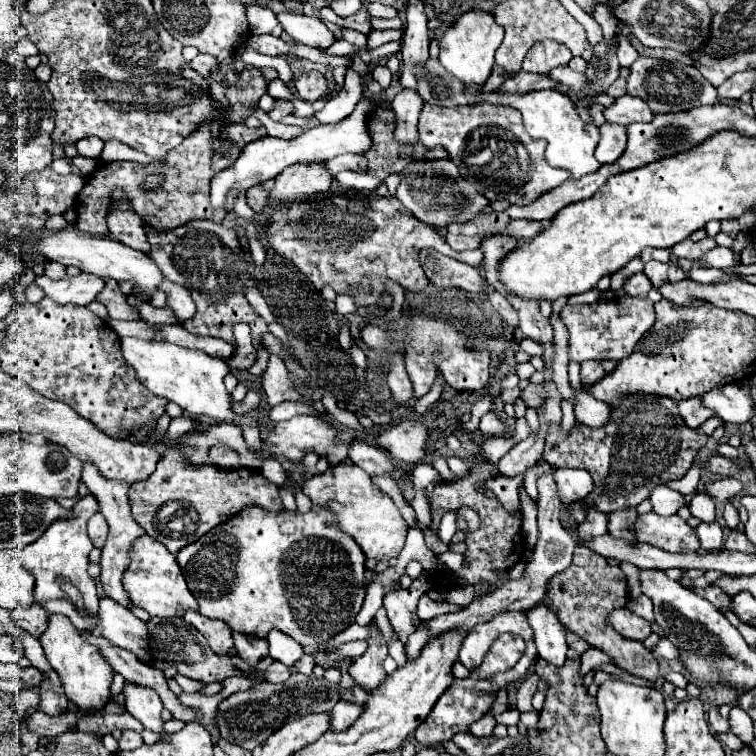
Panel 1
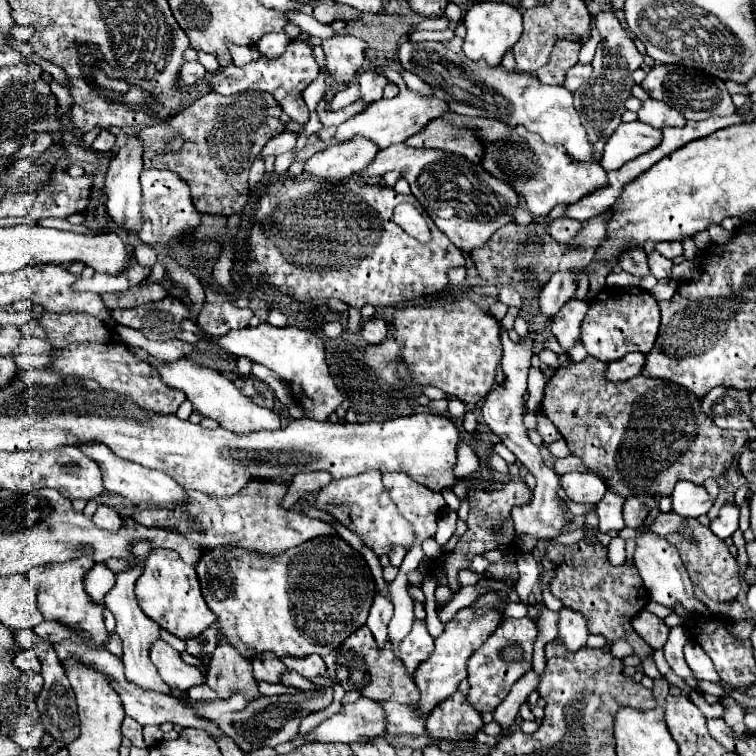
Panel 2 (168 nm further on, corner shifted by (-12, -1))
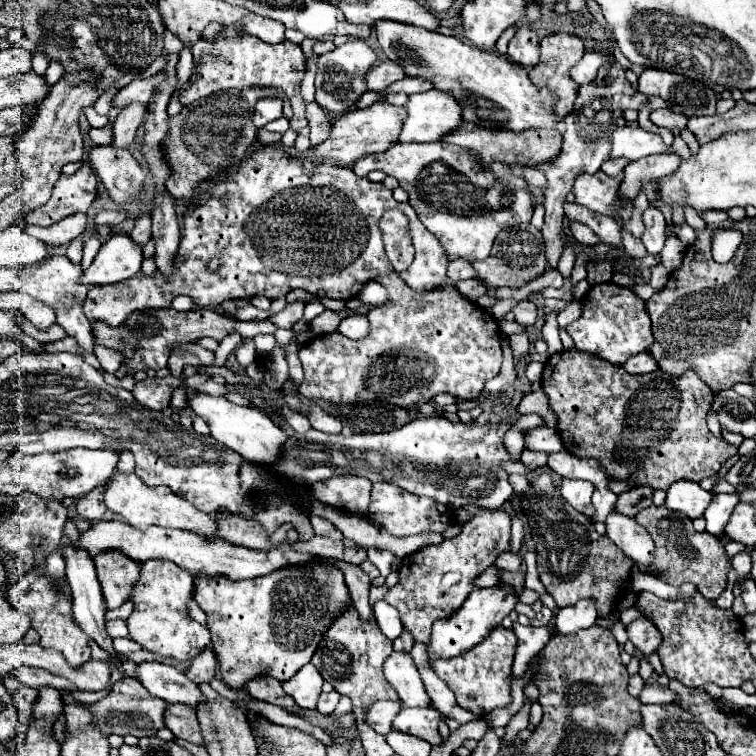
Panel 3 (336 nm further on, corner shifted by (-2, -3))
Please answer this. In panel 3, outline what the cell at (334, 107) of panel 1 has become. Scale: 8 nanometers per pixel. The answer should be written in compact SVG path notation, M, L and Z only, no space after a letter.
M384 62L384 64L376 64L372 66L366 74L364 74L364 82L366 82L366 88L368 90L374 90L374 92L380 92L384 90L386 86L390 86L392 82L404 78L402 74L402 68L394 62Z

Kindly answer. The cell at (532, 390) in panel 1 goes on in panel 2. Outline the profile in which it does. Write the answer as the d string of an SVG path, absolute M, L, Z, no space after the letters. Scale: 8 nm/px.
M586 356L580 364L570 362L566 366L558 366L546 384L542 412L560 430L568 442L570 452L582 458L592 472L604 474L612 492L624 498L636 494L664 496L672 494L672 488L678 480L692 480L694 484L702 484L706 478L718 478L748 444L748 432L716 428L716 424L704 416L700 398L686 388L670 384L670 380L648 376L636 376L616 384L604 380L604 368L606 364L592 356Z

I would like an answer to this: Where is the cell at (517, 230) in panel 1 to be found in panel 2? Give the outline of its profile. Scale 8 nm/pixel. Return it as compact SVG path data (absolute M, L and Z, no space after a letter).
M558 218L552 226L550 226L550 234L552 238L556 238L560 244L566 244L570 242L582 228L582 222L576 222L576 220L568 220L568 218Z

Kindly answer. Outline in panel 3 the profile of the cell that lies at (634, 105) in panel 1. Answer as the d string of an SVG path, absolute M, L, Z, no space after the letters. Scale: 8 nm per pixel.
M664 108L664 110L654 110L652 114L650 114L650 120L656 124L656 126L664 126L664 128L668 128L668 130L682 130L682 128L686 128L686 116L682 116L682 114L674 114L672 110L668 110L668 108Z

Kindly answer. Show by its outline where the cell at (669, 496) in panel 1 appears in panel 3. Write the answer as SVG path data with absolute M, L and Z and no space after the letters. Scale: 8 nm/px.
M690 480L674 482L674 486L670 486L666 492L668 510L686 514L688 518L700 518L708 508L710 500L712 494L702 490L698 482L690 482Z

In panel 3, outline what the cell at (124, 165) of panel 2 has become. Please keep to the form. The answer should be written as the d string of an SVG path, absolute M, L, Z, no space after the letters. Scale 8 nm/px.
M128 104L122 108L118 118L112 122L112 146L130 150L136 138L136 130L144 120L146 108L142 104Z

